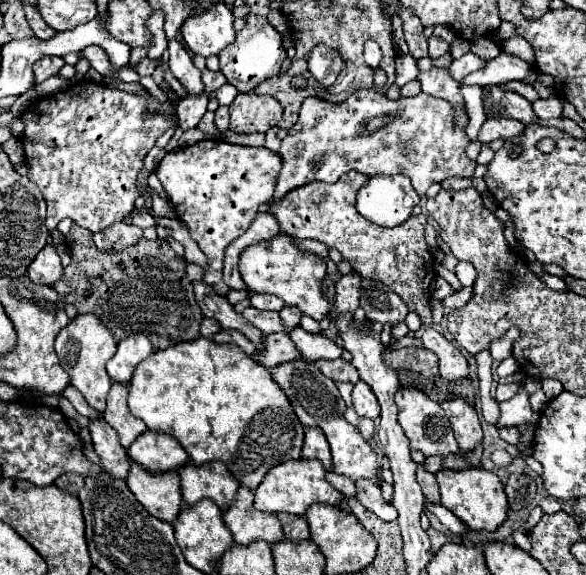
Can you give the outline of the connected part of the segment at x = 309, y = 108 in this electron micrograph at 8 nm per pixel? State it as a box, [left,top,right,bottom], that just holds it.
[275,90,475,202]

